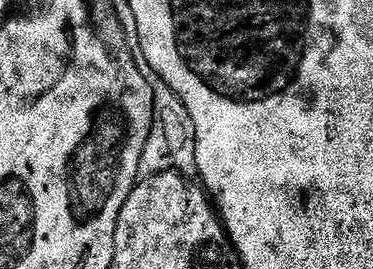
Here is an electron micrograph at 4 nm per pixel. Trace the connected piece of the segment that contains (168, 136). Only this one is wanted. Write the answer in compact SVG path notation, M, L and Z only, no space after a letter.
M133 31L125 32L125 44L134 51L135 62L141 75L145 75L149 87L155 92L153 99L155 114L149 131L149 139L145 143L145 151L141 151L140 178L152 177L158 173L179 173L188 179L194 178L198 174L199 168L197 167L197 151L195 150L195 128L189 111L181 103L181 99L176 93L156 75L153 67L149 67L149 63L145 59L145 51L139 49L141 35L137 35Z

